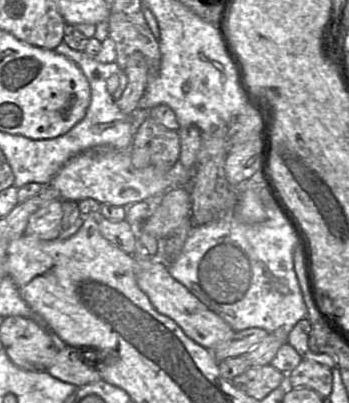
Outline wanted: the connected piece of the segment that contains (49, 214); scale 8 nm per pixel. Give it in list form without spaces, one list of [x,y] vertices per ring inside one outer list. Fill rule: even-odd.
[[[57,199],[34,212],[28,219],[25,234],[43,240],[57,239],[62,229],[62,199]]]

